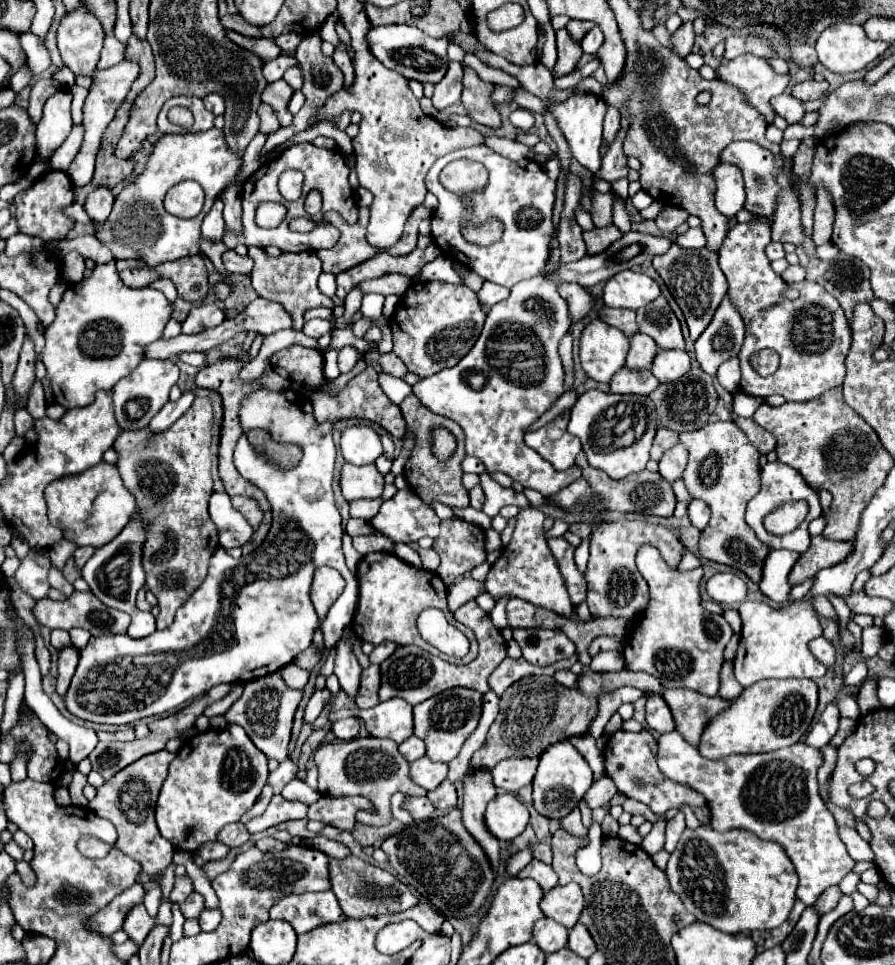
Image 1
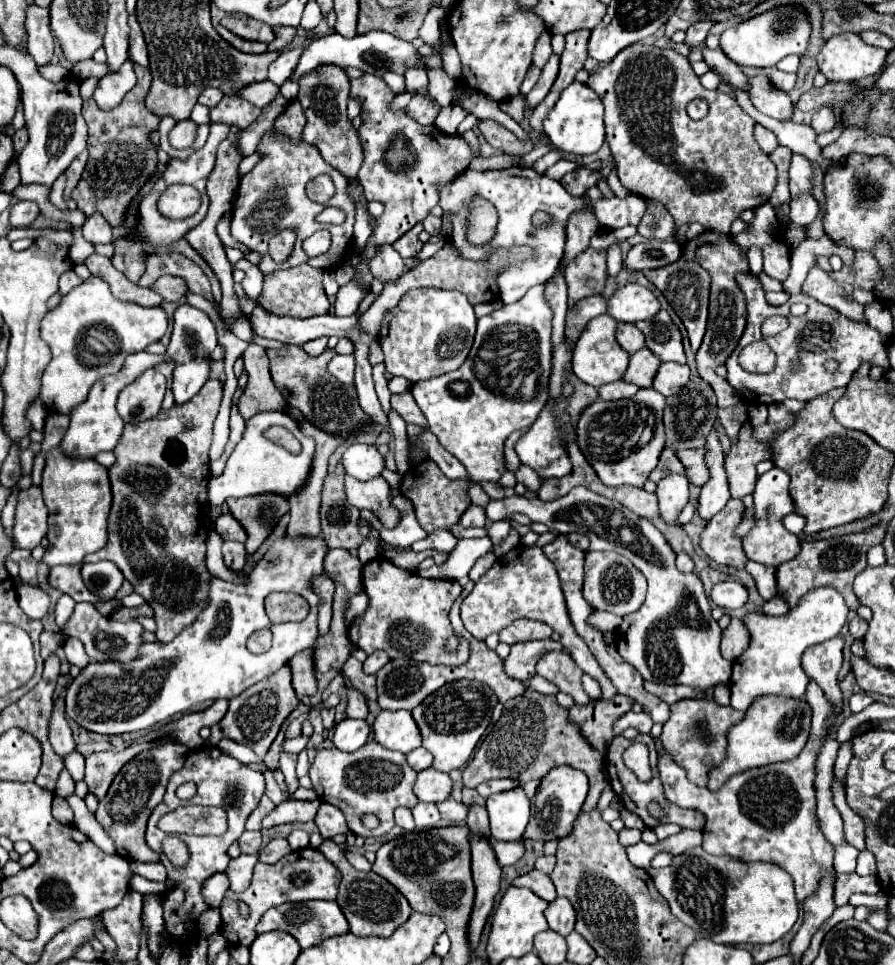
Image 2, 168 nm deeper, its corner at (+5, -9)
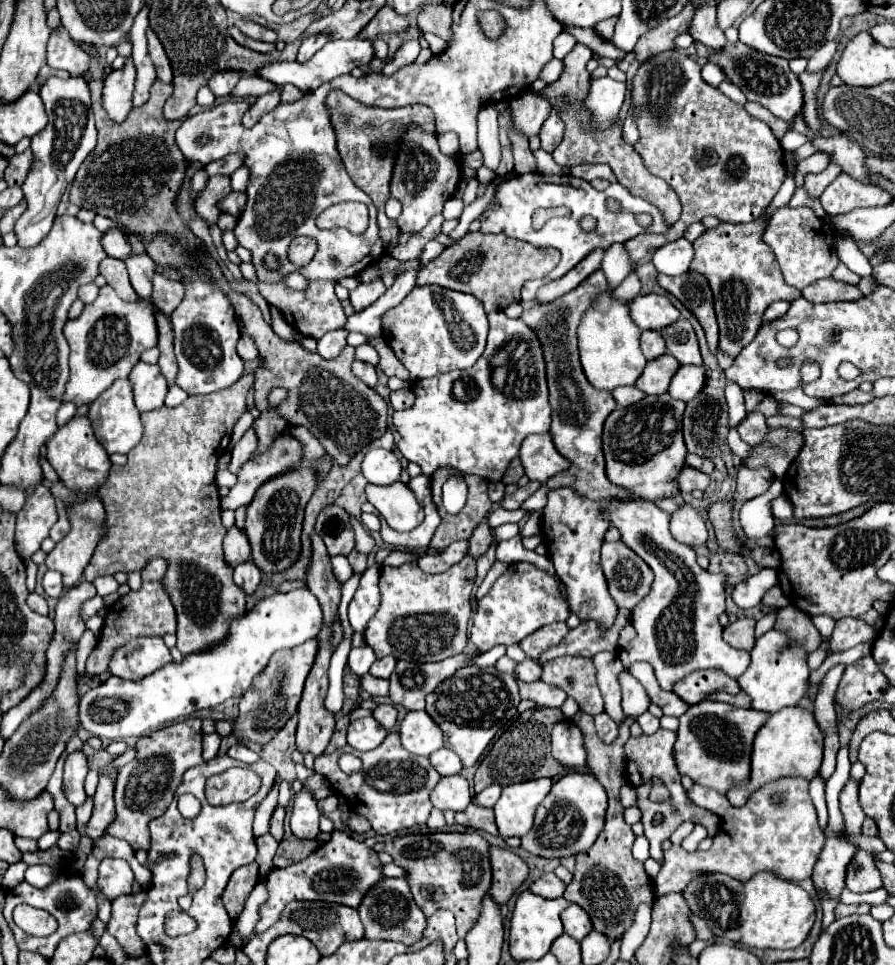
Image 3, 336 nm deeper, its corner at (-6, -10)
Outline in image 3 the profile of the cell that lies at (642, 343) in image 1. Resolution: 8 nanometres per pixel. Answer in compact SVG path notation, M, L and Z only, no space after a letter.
M661 355L647 363L643 375L637 379L637 387L647 395L663 395L669 389L671 377L677 373L679 361L673 355Z

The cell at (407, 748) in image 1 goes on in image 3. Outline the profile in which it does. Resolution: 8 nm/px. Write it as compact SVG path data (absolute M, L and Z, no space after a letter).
M447 747L435 751L431 755L431 763L441 775L457 775L463 769L463 765L459 761L459 755L455 751L447 749Z

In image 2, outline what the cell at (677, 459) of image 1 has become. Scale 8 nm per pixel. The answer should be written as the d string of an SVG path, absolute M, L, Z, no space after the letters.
M684 474L664 476L658 482L656 496L658 496L662 520L666 520L668 524L676 524L680 510L688 504L688 480L686 480L686 476Z

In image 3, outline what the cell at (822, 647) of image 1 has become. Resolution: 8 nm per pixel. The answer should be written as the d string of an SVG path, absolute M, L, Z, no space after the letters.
M843 617L839 621L835 621L835 629L831 635L831 651L847 651L859 643L865 641L875 641L877 637L877 629L869 623L865 623L863 619L857 617Z

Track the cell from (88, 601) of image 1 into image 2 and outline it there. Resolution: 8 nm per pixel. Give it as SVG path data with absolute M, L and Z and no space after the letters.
M80 602L80 604L76 604L70 620L64 624L62 634L78 638L84 644L90 660L96 660L96 662L106 662L106 660L130 662L138 656L138 648L142 644L142 640L140 640L142 630L144 628L134 620L132 622L118 622L112 618L104 618L102 614L98 614L98 610L92 604Z

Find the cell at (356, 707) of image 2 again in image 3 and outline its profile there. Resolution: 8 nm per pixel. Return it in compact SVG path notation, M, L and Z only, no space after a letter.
M383 703L379 705L375 711L373 711L373 717L385 727L385 729L391 729L397 725L397 709L389 703Z

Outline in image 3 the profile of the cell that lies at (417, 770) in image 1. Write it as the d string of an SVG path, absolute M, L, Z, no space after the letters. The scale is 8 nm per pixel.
M463 775L443 777L431 791L431 803L441 811L463 811L471 803L467 779Z

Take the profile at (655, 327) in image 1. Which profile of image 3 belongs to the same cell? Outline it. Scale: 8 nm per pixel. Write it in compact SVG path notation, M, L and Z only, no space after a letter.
M681 317L675 325L669 325L667 329L661 331L663 339L667 341L667 351L681 363L681 365L703 365L701 353L699 353L699 343L695 337L695 331L691 323Z

